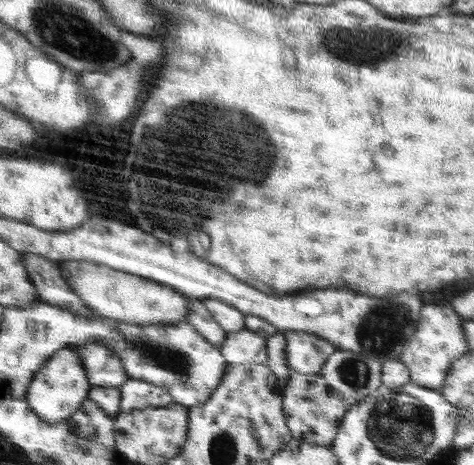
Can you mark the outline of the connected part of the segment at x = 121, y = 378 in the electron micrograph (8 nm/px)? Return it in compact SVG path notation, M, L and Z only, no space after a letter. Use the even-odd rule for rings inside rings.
M91 341L86 345L73 345L79 353L83 368L88 373L92 387L121 387L130 377L119 359L103 341Z

